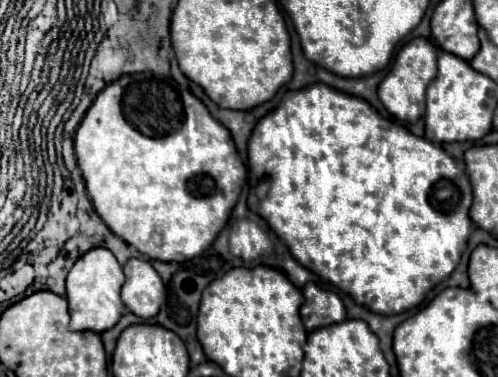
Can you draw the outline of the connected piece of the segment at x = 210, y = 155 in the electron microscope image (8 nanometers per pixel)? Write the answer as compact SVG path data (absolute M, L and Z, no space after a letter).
M145 71L145 73L133 73L133 75L123 75L119 79L115 79L113 83L109 83L93 101L93 105L89 107L89 111L85 113L81 125L77 127L75 133L75 155L77 155L77 165L83 173L85 179L85 187L87 187L87 195L91 197L91 203L95 207L95 211L101 215L101 219L107 223L107 227L121 237L125 243L133 245L139 253L149 255L151 259L157 261L167 261L167 263L183 263L189 261L193 257L197 257L199 253L203 253L213 239L219 235L219 231L225 227L231 209L235 207L239 193L241 193L241 185L245 179L245 165L237 155L235 143L231 139L231 133L225 125L221 125L205 107L205 103L195 97L189 89L179 87L179 85L171 85L165 79L155 77L153 73Z

